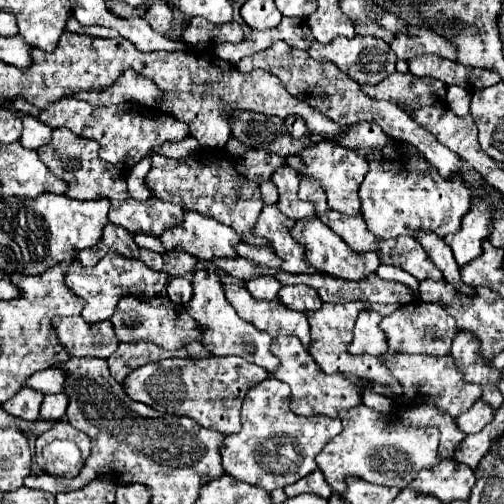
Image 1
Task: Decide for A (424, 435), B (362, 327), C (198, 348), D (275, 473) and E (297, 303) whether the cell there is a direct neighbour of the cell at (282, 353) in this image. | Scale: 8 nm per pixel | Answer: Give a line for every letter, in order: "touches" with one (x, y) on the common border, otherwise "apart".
A: touches (348, 409)
B: apart
C: apart
D: touches (290, 406)
E: apart

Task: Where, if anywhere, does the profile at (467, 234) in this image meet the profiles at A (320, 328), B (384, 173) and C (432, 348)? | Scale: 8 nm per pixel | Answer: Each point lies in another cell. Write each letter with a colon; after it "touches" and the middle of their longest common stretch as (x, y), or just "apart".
A: apart
B: touches (460, 223)
C: apart

